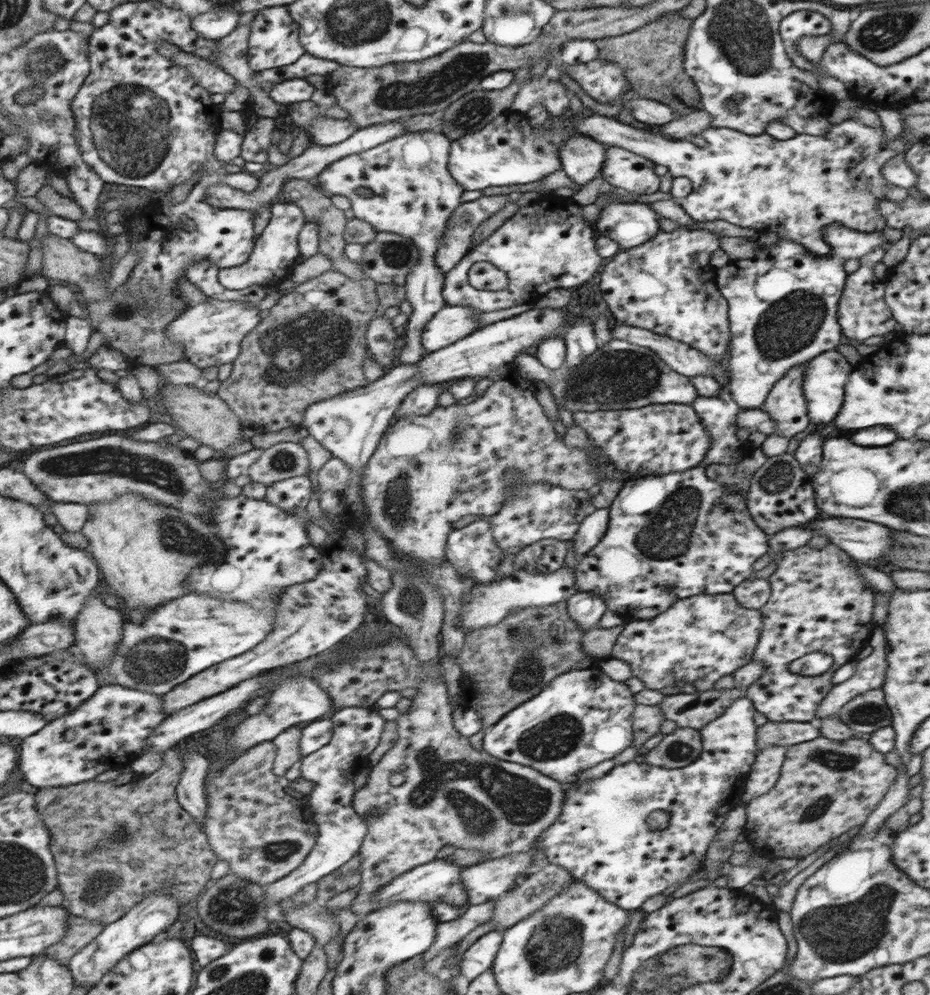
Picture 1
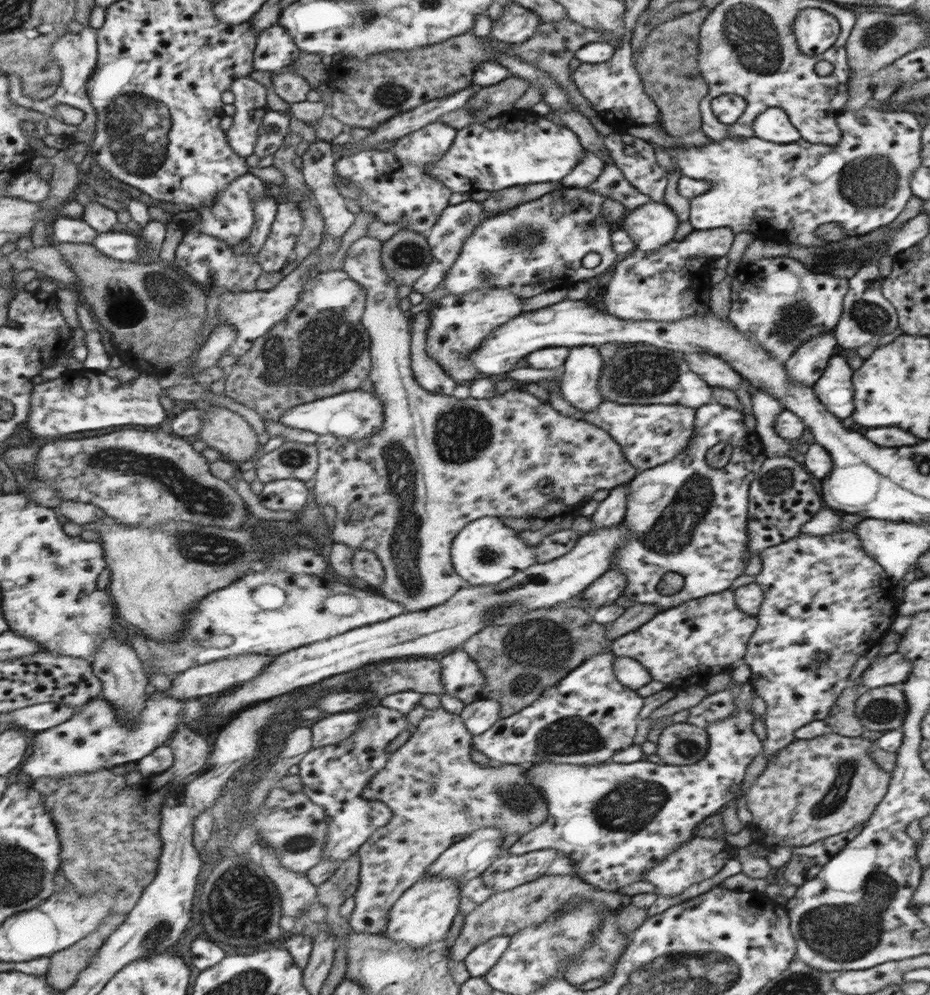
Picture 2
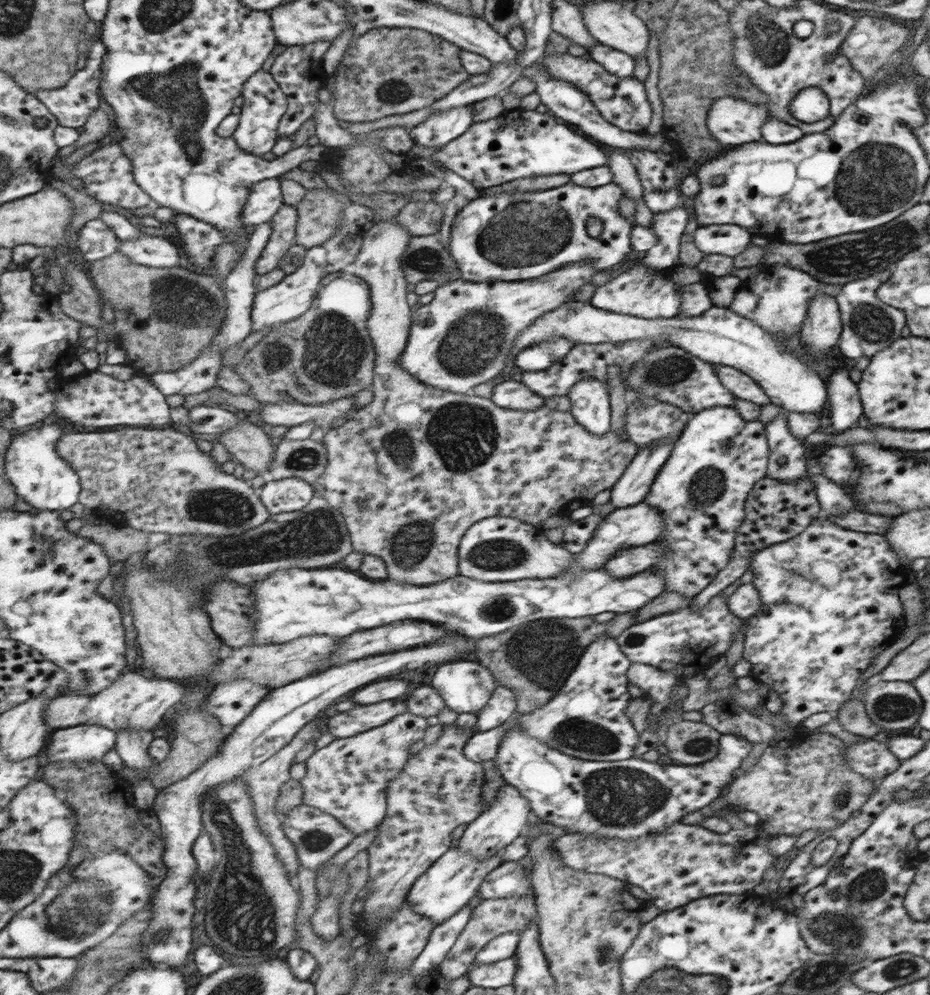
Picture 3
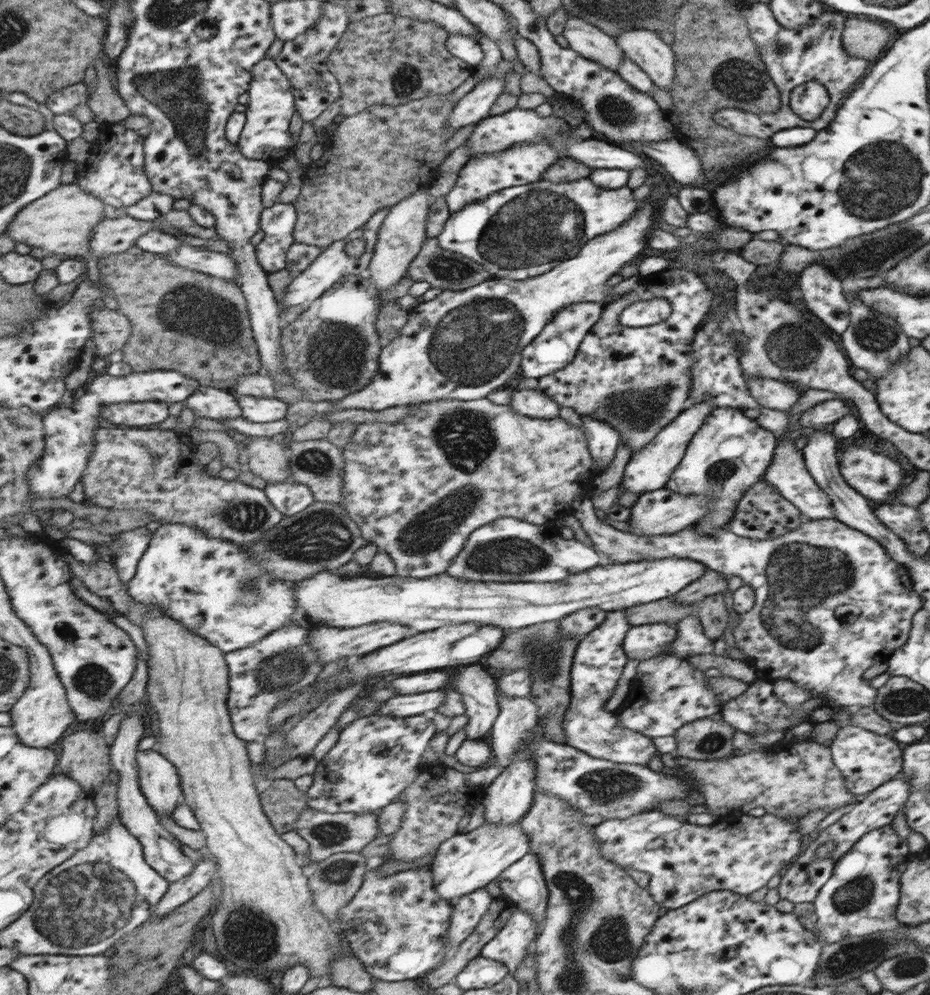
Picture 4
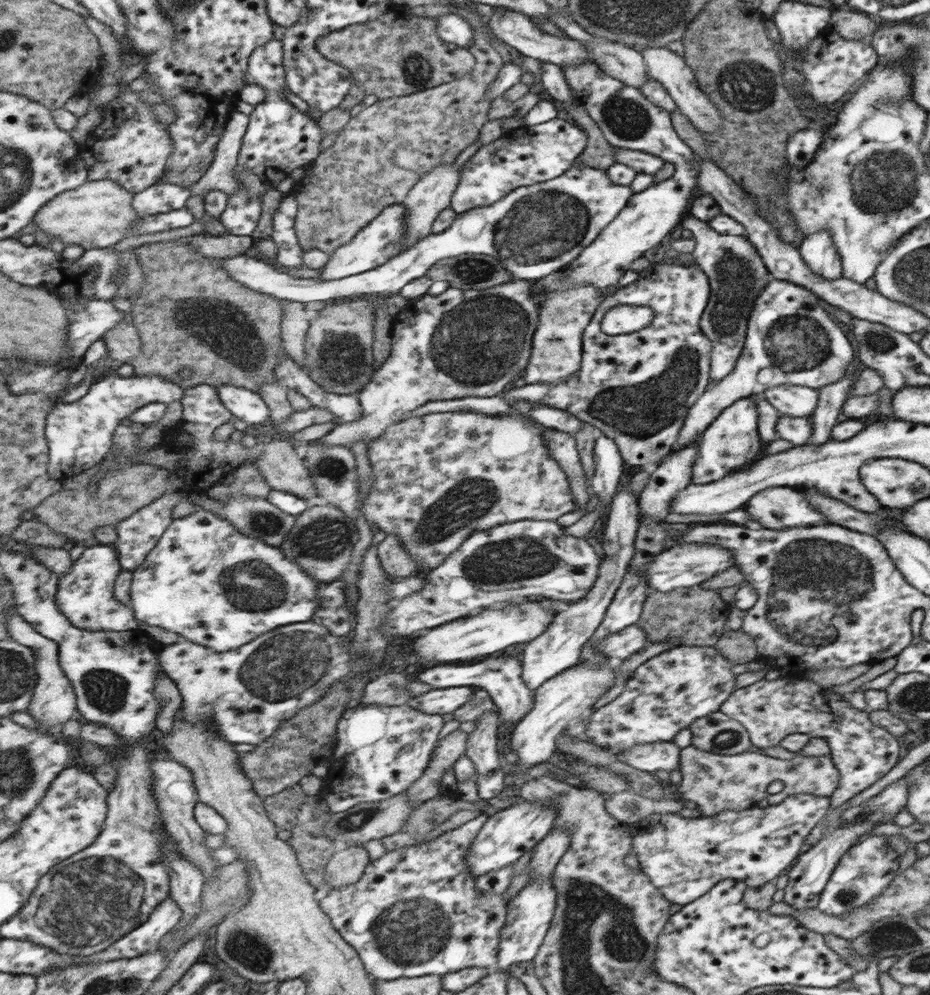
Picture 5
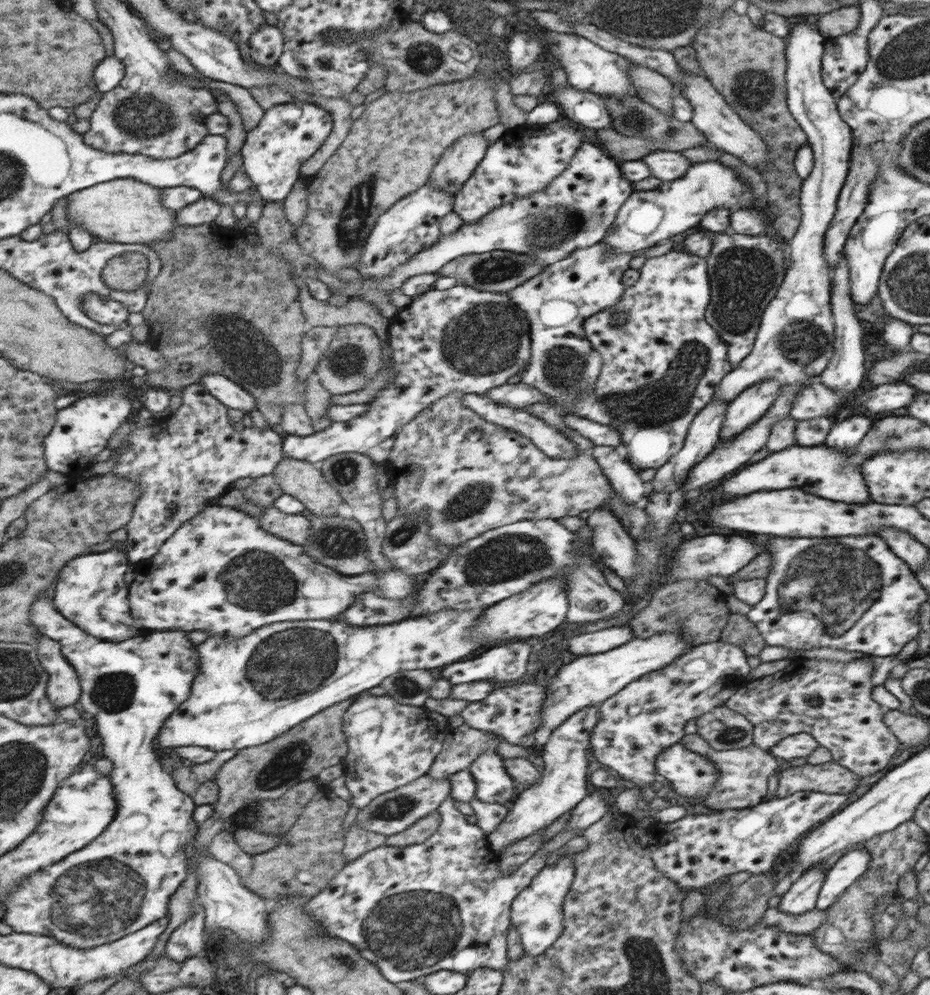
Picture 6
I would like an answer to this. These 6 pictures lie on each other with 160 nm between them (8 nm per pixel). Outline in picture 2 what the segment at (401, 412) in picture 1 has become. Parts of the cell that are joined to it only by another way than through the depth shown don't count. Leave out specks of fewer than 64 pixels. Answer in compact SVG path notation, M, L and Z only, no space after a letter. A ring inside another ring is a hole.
M435 120L398 138L387 151L366 150L343 157L337 160L335 169L341 177L361 189L361 196L357 199L360 210L372 212L375 219L387 224L399 222L407 230L425 236L448 205L452 193L425 169L446 154L455 136L457 130ZM430 308L410 320L409 358L415 382L431 394L451 394L456 382L426 353L426 333L430 326Z

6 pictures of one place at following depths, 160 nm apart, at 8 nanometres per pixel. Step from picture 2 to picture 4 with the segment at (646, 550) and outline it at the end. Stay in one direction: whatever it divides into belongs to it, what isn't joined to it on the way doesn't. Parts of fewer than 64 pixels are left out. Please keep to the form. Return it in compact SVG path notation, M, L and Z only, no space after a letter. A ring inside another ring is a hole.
M715 407L706 416L705 421L698 428L697 432L691 437L689 444L686 446L686 452L683 453L682 460L677 464L677 468L670 474L669 480L664 488L671 493L679 495L703 495L711 499L711 510L705 516L698 518L690 525L695 533L713 537L717 531L725 529L734 510L743 493L758 482L763 482L766 477L766 470L770 468L771 461L774 460L775 446L778 445L780 435L773 434L771 431L760 427L756 419L752 419L743 414L743 411L729 407Z

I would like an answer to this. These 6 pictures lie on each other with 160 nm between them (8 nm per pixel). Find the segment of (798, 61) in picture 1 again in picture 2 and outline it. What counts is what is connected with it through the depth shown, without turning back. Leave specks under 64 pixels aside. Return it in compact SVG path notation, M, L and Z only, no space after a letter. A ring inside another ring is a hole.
M803 9L791 26L795 43L803 55L819 55L828 50L839 35L839 23L819 9Z

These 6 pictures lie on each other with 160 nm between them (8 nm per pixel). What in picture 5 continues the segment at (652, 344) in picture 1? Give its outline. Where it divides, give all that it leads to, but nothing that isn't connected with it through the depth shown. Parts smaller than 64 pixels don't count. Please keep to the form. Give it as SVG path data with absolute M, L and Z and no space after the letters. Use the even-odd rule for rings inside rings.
M777 385L760 394L779 414L806 417L816 407L818 391L815 388L795 385Z

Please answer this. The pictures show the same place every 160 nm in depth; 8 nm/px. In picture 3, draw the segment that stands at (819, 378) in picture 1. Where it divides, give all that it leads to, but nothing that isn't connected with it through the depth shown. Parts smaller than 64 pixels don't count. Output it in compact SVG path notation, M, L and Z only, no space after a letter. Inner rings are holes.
M837 368L824 383L829 430L837 433L851 428L862 414L856 384L851 382L848 371L843 368Z

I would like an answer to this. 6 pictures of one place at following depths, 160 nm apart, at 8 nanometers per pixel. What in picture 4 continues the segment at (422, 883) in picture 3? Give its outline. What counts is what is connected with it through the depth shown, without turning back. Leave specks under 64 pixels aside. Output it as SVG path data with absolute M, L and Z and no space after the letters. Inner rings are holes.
M485 822L479 827L449 837L438 847L430 865L430 882L434 891L447 902L454 904L463 896L485 886L497 878L509 865L527 854L529 838L522 832L518 822L514 824L491 824Z

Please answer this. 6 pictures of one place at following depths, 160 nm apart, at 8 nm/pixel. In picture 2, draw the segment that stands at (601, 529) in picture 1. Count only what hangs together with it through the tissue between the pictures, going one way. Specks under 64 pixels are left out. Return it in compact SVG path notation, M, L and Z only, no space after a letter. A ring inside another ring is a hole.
M628 482L620 484L608 491L608 496L601 499L591 517L591 526L594 528L619 525L627 512Z

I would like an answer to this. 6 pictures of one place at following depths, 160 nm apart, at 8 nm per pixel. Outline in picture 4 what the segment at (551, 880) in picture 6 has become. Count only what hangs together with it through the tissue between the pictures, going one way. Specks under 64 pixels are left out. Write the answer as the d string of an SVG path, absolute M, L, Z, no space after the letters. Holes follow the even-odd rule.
M513 904L512 913L505 926L481 947L480 955L495 962L502 962L512 975L533 945L536 930L539 929L539 925L535 924L530 914Z

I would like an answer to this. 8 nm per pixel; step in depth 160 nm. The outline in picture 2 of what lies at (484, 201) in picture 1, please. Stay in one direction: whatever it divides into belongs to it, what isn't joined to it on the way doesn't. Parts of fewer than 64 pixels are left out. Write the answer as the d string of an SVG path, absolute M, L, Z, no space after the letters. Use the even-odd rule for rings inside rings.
M472 199L465 202L449 206L442 210L442 214L435 222L435 225L425 235L426 241L431 249L432 261L421 276L417 277L413 284L413 290L422 296L427 295L436 288L443 279L443 275L451 268L456 261L457 255L463 246L463 241L473 232L482 218L482 203Z

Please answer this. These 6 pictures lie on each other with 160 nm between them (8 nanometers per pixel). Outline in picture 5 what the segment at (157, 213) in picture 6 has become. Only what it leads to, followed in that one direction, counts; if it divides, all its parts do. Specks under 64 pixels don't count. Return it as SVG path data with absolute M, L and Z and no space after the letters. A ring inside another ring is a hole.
M90 180L49 201L39 210L34 224L51 241L53 238L60 238L64 246L78 244L85 250L113 247L123 238L133 235L132 230L141 218L134 209L134 196L125 186L113 180Z

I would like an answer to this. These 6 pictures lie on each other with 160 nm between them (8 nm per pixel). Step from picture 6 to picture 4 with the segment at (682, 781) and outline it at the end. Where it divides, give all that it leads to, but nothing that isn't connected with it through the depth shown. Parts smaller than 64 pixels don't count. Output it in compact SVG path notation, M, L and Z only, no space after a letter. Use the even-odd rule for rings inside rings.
M624 609L613 610L607 612L605 620L578 642L570 666L570 704L566 706L562 718L562 731L567 746L581 750L591 758L646 766L652 756L661 756L654 743L645 735L622 727L618 718L605 710L627 662L622 642L630 625Z

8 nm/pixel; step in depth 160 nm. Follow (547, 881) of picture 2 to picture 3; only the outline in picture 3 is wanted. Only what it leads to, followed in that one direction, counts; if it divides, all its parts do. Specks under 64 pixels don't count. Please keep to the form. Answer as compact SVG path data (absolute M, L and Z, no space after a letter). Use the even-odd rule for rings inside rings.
M501 897L496 899L482 899L471 909L469 920L461 929L451 948L445 953L440 962L437 973L443 978L457 979L465 976L471 967L477 951L488 941L505 932L521 933L530 922L538 918L534 899L531 897Z

